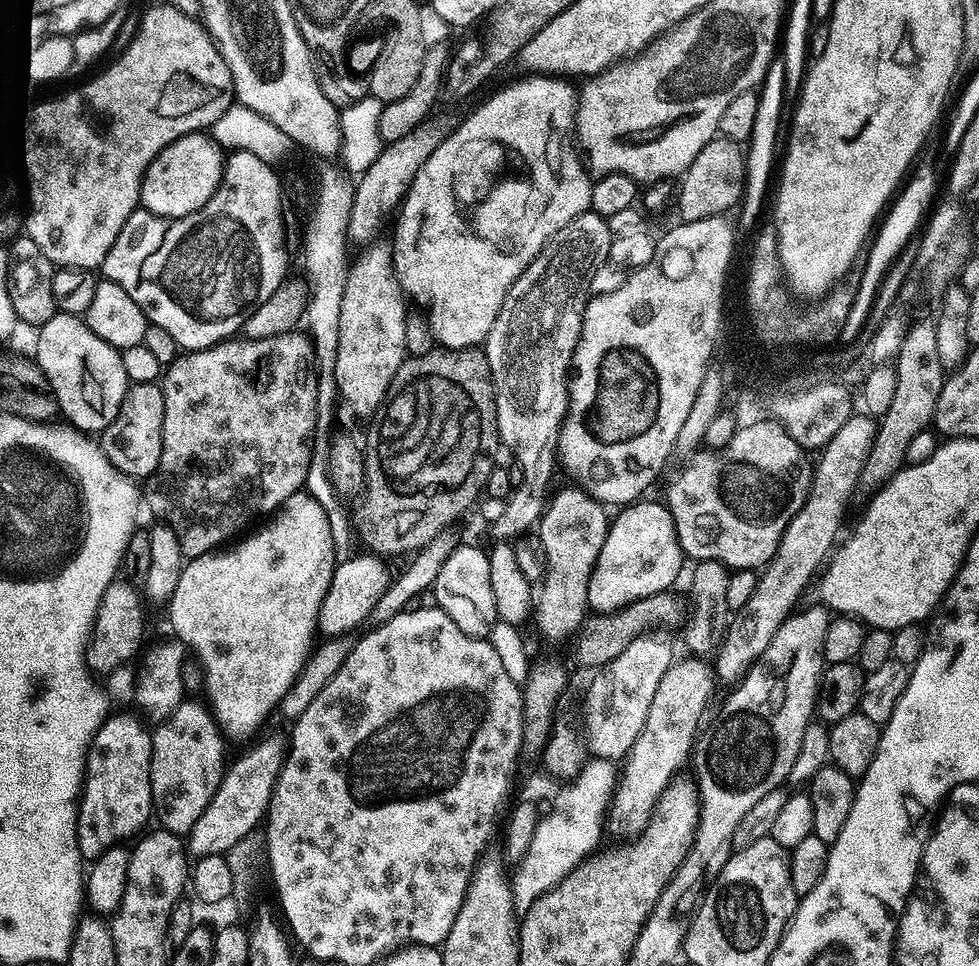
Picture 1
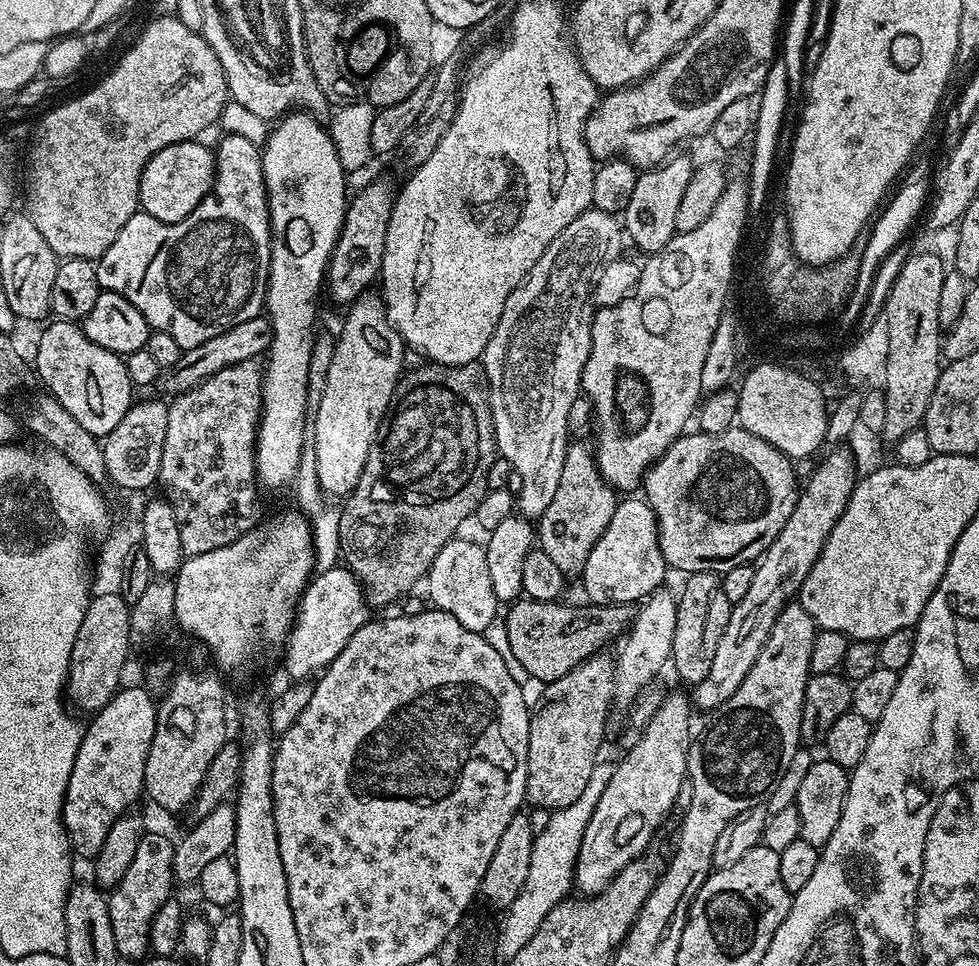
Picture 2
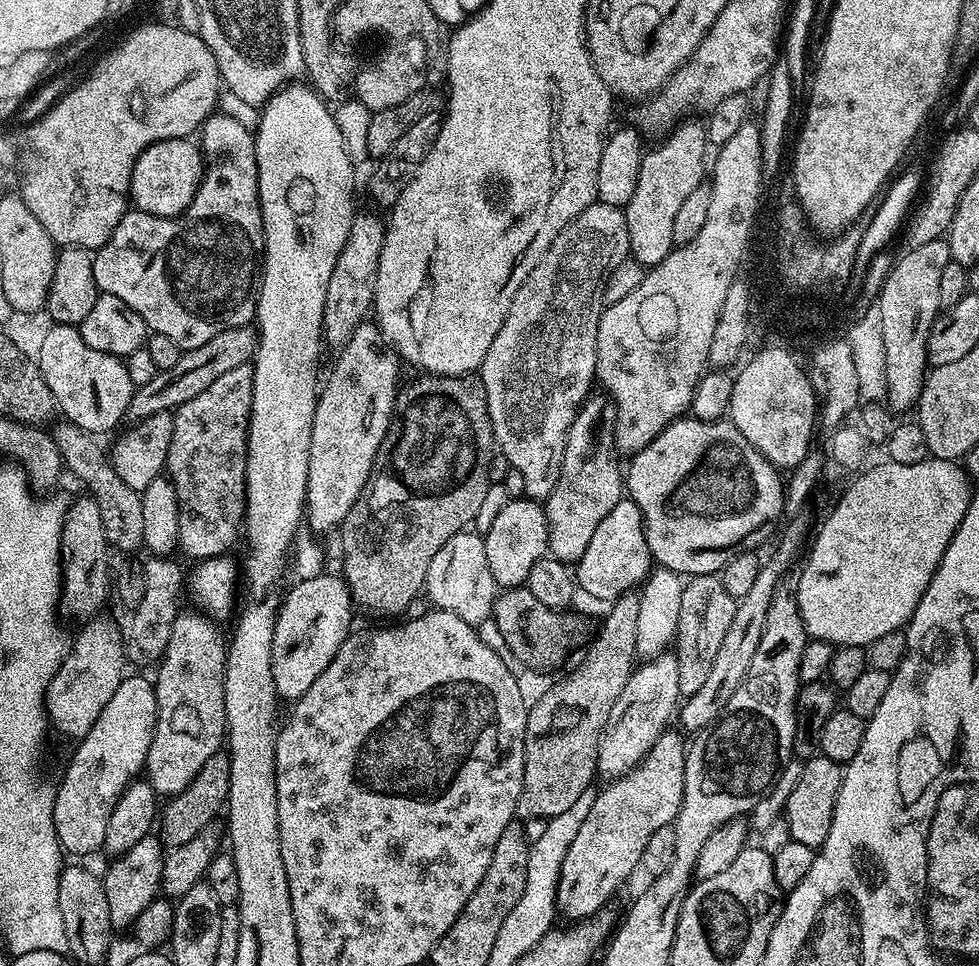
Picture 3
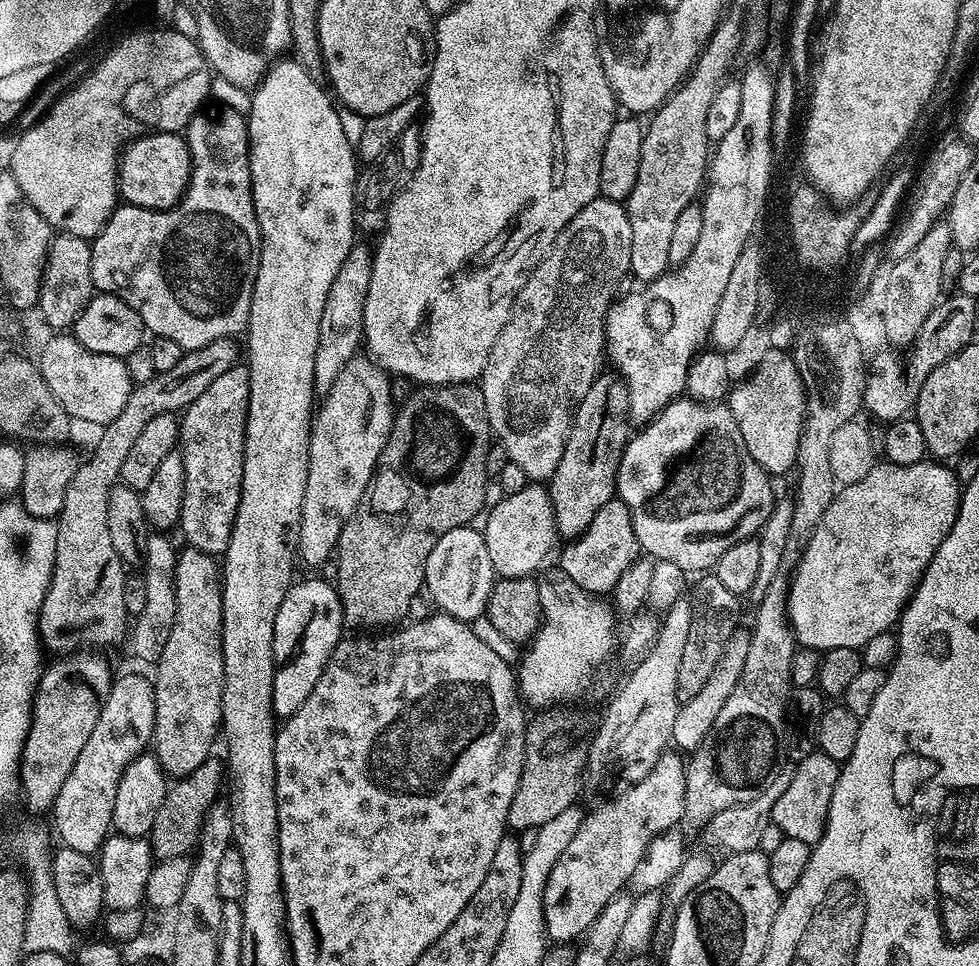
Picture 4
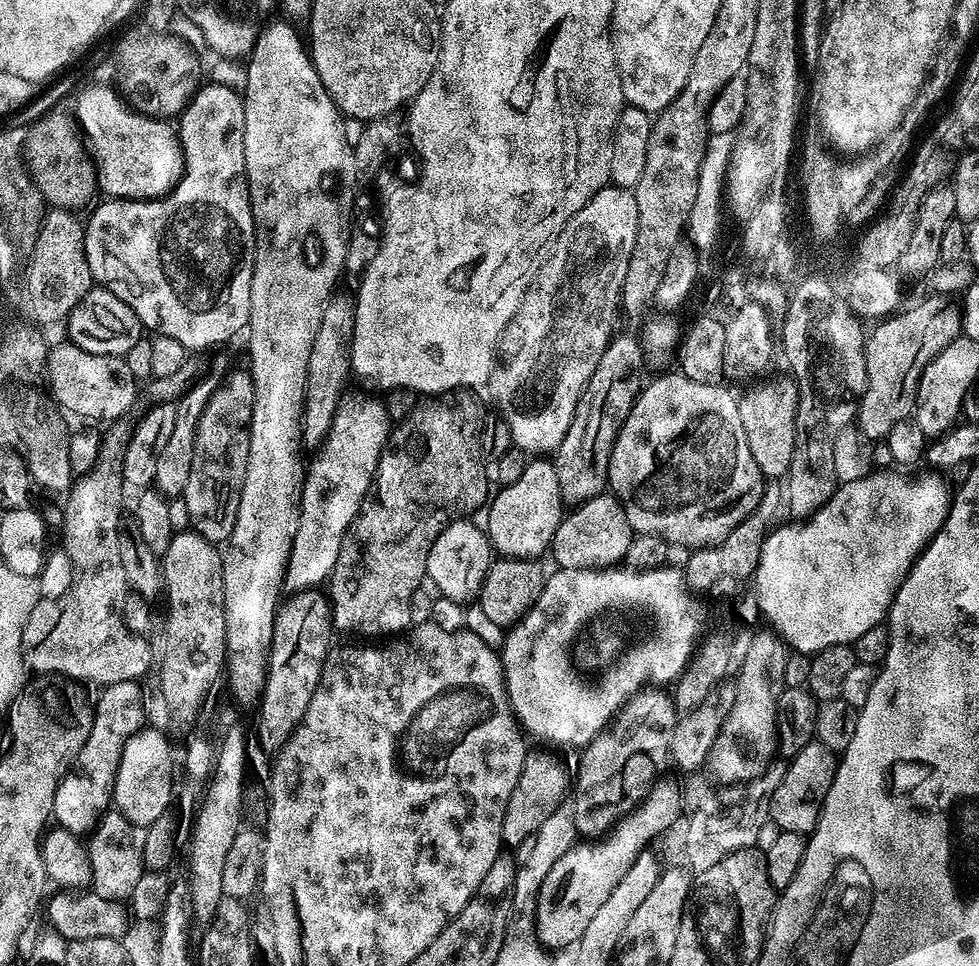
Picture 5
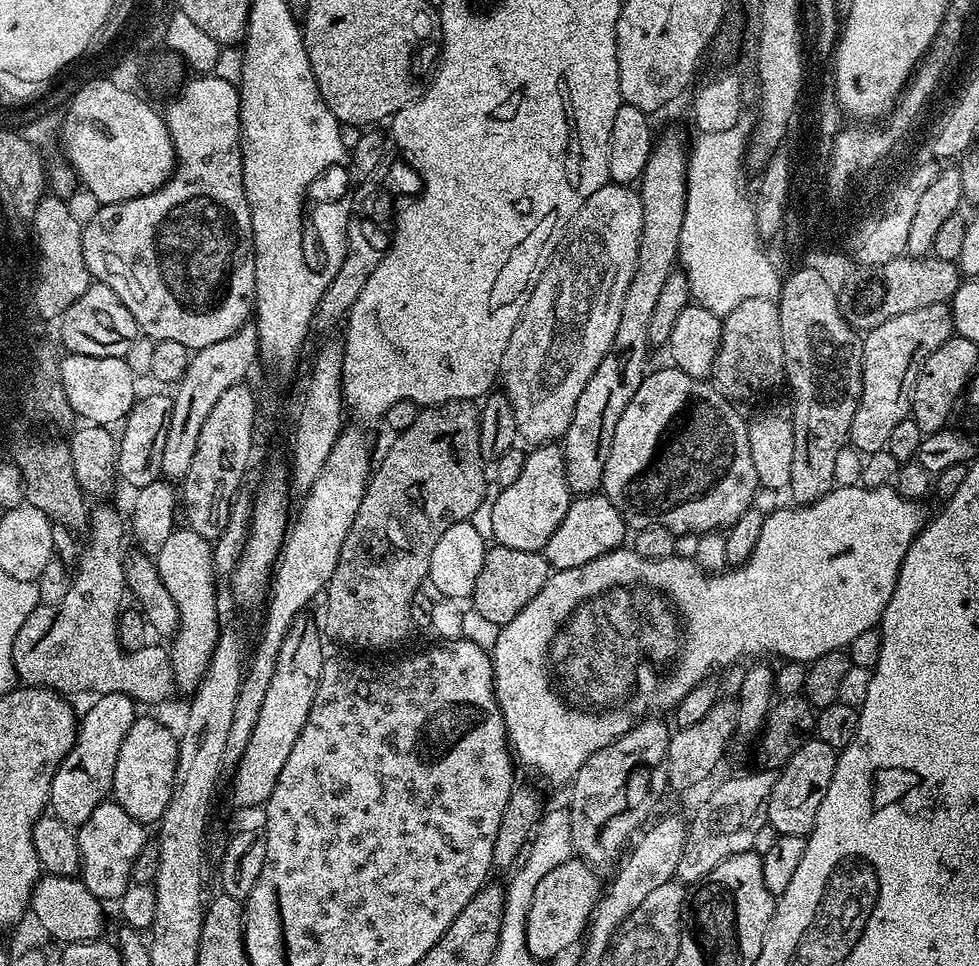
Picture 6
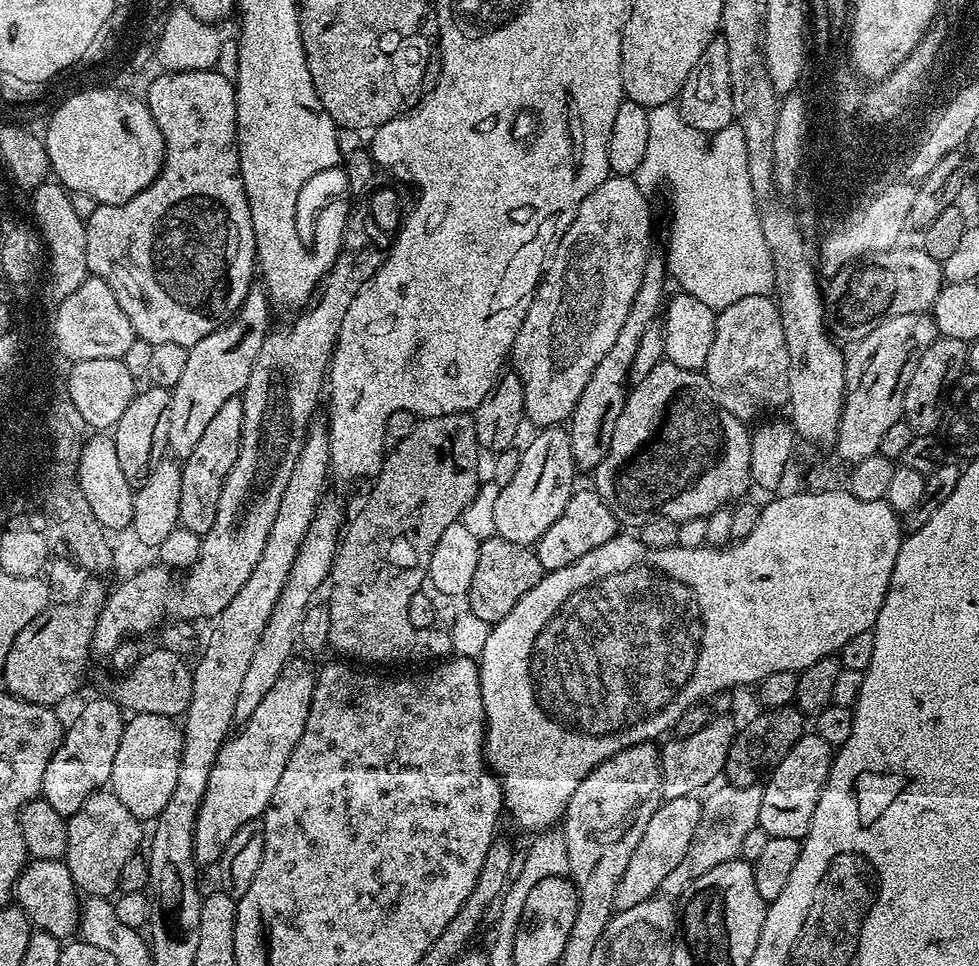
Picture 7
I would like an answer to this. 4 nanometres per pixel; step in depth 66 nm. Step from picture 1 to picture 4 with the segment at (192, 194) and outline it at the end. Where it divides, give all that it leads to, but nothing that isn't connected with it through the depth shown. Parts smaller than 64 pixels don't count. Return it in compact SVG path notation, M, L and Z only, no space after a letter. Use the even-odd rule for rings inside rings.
M148 132L141 134L123 149L118 165L118 196L125 204L139 208L175 208L176 203L184 197L188 188L188 179L192 177L192 155L188 141L175 132Z

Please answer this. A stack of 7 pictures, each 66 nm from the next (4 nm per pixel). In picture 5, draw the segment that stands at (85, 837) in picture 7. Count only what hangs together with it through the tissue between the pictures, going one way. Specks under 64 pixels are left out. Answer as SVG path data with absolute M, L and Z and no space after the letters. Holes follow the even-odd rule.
M109 810L100 817L100 823L92 829L86 843L92 871L91 891L98 898L127 901L146 871L142 858L142 846L146 846L145 829L134 826L120 812Z

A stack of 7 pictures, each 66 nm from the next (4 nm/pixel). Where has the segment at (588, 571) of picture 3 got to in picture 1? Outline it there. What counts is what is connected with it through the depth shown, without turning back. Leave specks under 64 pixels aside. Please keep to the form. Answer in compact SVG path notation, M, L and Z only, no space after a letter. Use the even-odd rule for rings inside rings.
M641 498L627 506L621 507L620 512L611 517L606 534L606 542L602 542L602 552L590 574L588 587L588 606L593 613L613 612L630 602L638 602L647 596L659 592L667 592L673 586L680 567L686 564L686 557L676 541L676 531L672 522L672 515L663 503L655 504L649 498Z

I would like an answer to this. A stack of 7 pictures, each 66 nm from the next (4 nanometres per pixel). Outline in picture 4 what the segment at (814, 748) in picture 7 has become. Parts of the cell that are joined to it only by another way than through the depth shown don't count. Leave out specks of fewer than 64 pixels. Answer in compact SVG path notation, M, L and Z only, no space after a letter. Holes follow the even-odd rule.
M814 750L806 758L802 758L792 768L790 786L782 793L782 798L774 802L772 823L782 830L782 834L790 838L798 838L798 842L814 845L822 838L828 821L830 798L834 798L834 786L840 777L841 761L827 756L825 752Z

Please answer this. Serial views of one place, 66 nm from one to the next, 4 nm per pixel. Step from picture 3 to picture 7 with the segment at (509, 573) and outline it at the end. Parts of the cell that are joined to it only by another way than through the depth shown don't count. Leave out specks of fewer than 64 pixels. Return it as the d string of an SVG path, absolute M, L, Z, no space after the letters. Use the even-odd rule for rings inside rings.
M564 426L539 429L533 435L530 446L521 451L514 478L500 488L498 502L494 502L496 535L510 542L535 545L542 534L546 534L546 530L550 530L550 526L562 518L562 510L566 510L577 487L576 475L578 469L574 462L569 429Z

